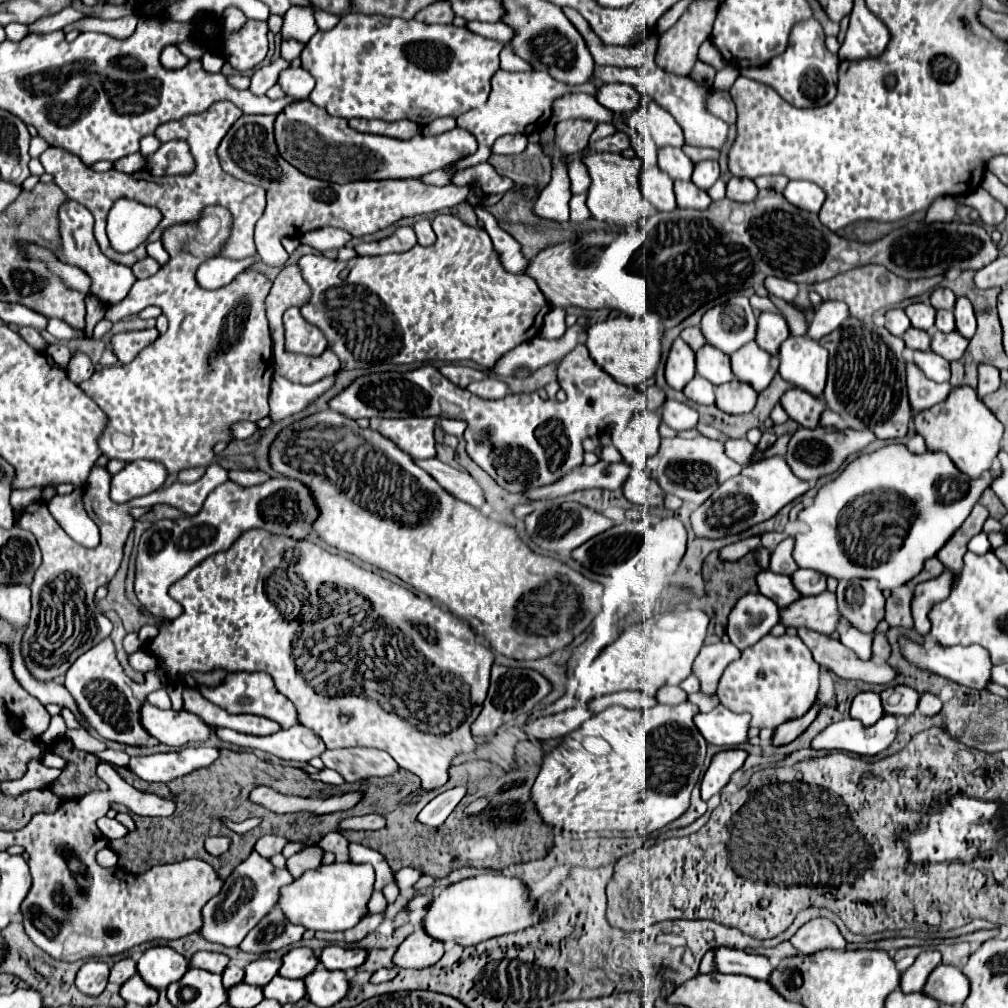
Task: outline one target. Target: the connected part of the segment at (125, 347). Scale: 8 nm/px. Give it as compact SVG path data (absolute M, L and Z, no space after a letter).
M150 328L150 330L140 330L140 332L122 332L116 334L112 338L112 350L118 356L118 360L122 364L128 364L136 358L136 354L146 348L148 344L152 344L158 338L158 330Z

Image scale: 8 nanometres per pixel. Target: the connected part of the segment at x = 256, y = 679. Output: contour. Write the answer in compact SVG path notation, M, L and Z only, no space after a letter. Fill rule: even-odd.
M228 672L226 678L222 680L222 684L214 686L214 688L202 686L191 674L188 674L183 679L183 687L186 690L198 690L206 700L210 700L212 704L216 704L232 714L258 714L258 716L276 720L282 728L290 728L290 726L298 724L296 706L282 692L278 692L274 680L266 672Z

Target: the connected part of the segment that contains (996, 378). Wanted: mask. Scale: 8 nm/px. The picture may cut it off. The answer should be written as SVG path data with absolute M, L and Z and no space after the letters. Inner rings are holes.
M980 366L978 368L978 388L976 388L978 398L982 400L984 396L996 392L998 388L1000 388L1000 374L998 374L998 370L992 368L992 366Z

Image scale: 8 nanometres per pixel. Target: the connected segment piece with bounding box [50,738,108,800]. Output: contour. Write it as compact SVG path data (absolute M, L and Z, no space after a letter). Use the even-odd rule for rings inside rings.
M58 738L52 744L52 752L66 760L66 768L60 778L52 782L50 790L62 800L74 800L86 796L90 790L108 790L106 782L96 776L98 758L90 752L76 750L68 738Z

